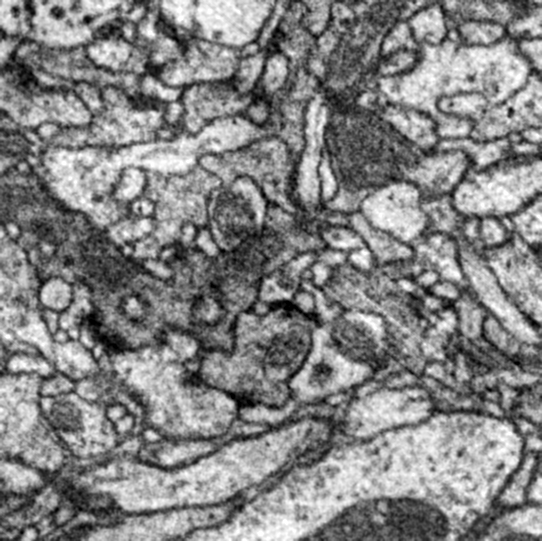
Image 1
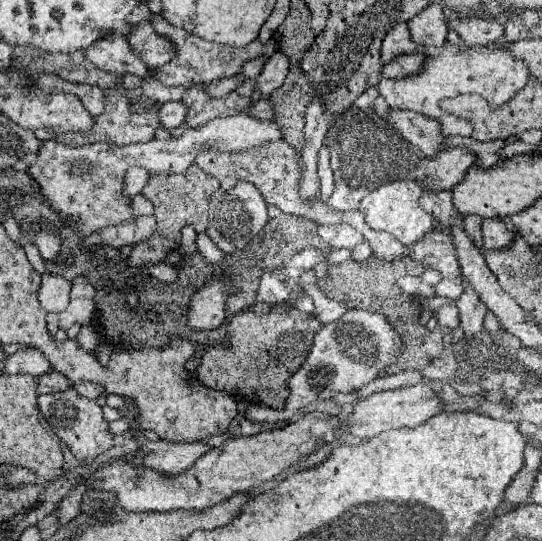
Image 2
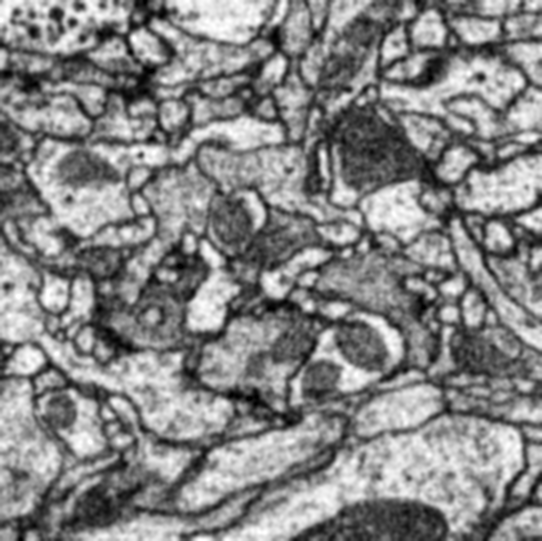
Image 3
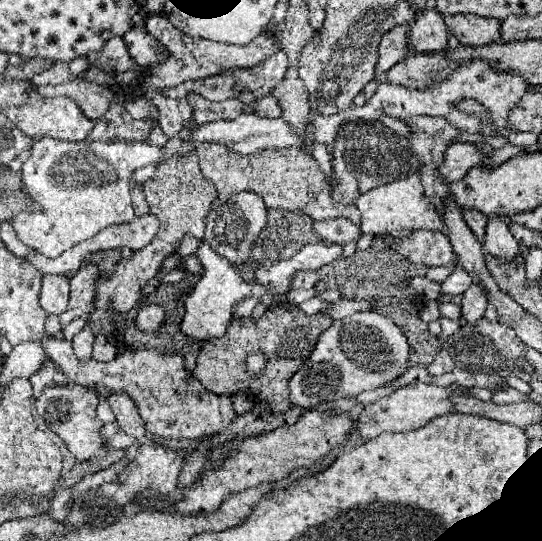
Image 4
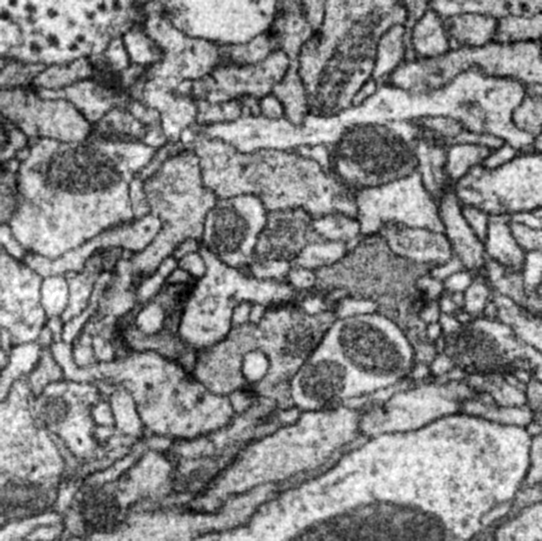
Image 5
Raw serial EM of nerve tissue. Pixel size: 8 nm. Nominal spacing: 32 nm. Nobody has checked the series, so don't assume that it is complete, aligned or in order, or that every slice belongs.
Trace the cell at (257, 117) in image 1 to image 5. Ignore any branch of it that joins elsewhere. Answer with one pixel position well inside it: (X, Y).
(271, 108)

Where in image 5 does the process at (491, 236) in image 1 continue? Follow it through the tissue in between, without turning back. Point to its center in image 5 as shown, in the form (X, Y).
(499, 244)

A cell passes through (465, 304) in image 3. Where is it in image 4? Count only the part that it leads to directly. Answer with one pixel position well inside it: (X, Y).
(474, 304)

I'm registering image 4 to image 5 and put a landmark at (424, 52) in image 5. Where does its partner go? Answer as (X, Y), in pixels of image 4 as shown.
(424, 52)

